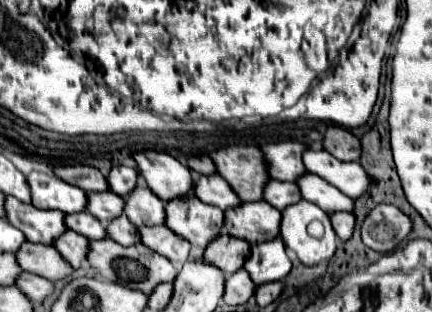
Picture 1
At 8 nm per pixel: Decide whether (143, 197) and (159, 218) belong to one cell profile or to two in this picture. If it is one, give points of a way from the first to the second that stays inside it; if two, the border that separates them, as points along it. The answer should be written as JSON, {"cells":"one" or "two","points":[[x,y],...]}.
{"cells":"one","points":[[151,208]]}

